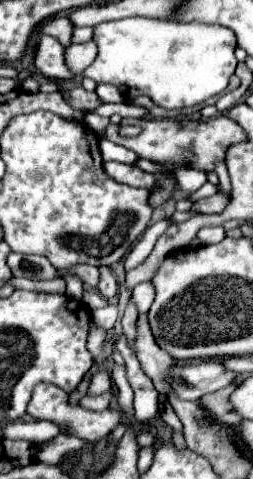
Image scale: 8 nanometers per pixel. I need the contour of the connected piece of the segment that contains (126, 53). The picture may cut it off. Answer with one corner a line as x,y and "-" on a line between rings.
123,18
93,26
93,42
97,44
97,58
83,76
97,84
113,84
121,92
137,88
165,110
181,110
221,94
237,66
233,54
237,40
229,28
221,26

